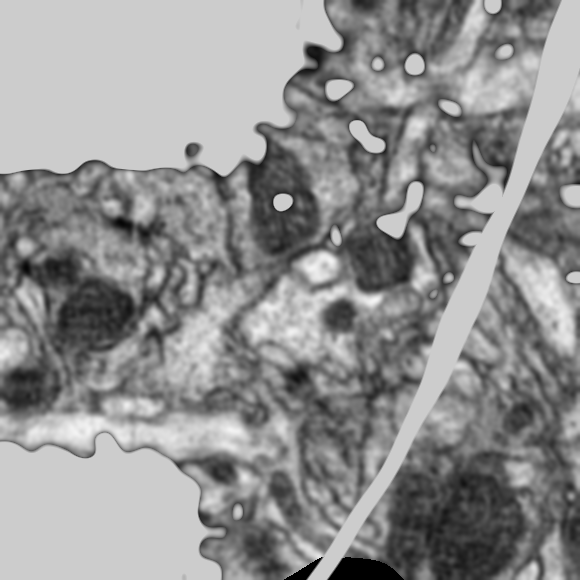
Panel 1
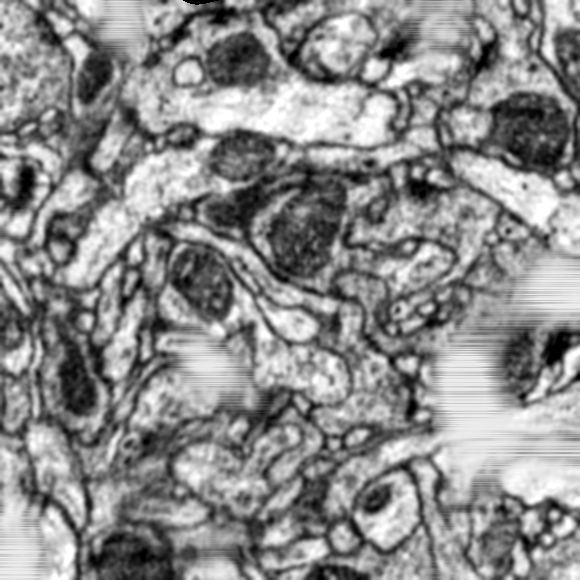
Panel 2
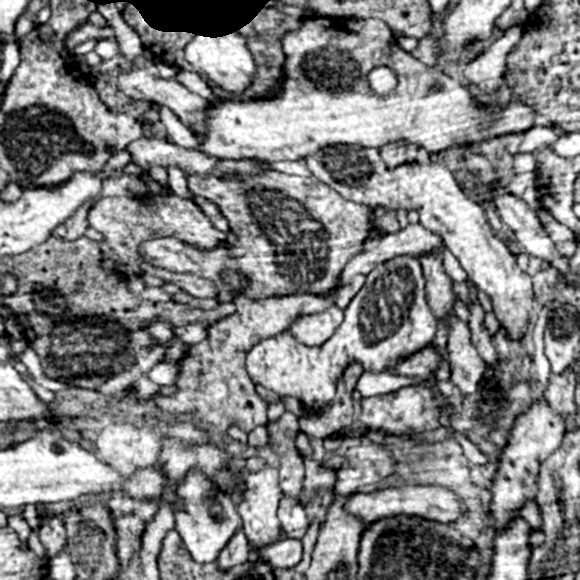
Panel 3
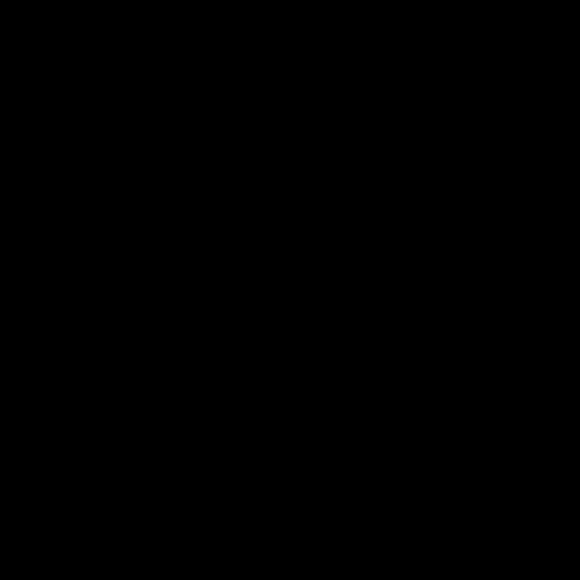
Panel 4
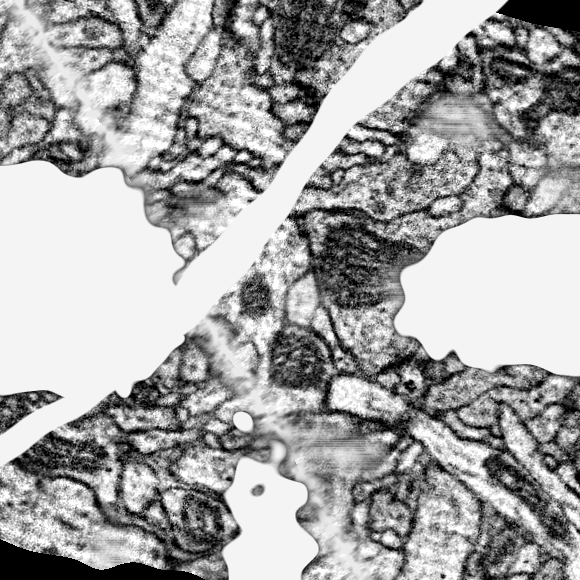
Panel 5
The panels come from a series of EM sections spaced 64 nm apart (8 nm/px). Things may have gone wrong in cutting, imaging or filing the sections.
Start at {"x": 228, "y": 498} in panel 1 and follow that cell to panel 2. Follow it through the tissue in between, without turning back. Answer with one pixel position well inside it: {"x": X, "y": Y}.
{"x": 387, "y": 512}

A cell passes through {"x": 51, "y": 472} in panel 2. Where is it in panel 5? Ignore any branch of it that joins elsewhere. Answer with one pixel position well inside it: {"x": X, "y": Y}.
{"x": 138, "y": 488}

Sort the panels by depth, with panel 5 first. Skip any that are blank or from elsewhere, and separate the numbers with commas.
5, 1, 3, 2

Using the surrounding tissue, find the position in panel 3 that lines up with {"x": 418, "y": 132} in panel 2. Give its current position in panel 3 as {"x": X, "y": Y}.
{"x": 155, "y": 142}

